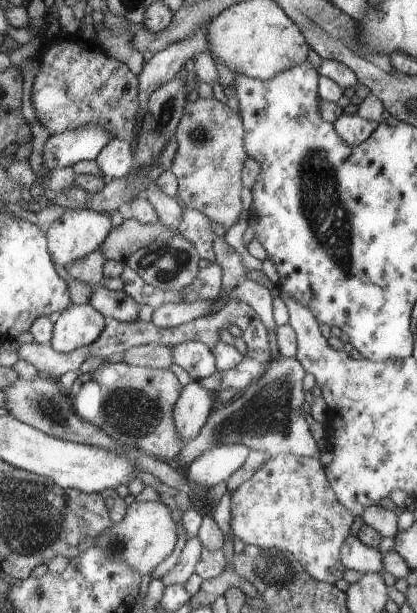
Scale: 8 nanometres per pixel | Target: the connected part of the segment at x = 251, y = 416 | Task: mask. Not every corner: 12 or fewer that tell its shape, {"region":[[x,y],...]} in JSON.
{"region":[[291,324],[281,357],[185,442],[173,465],[213,446],[320,462],[301,405],[306,371]]}

